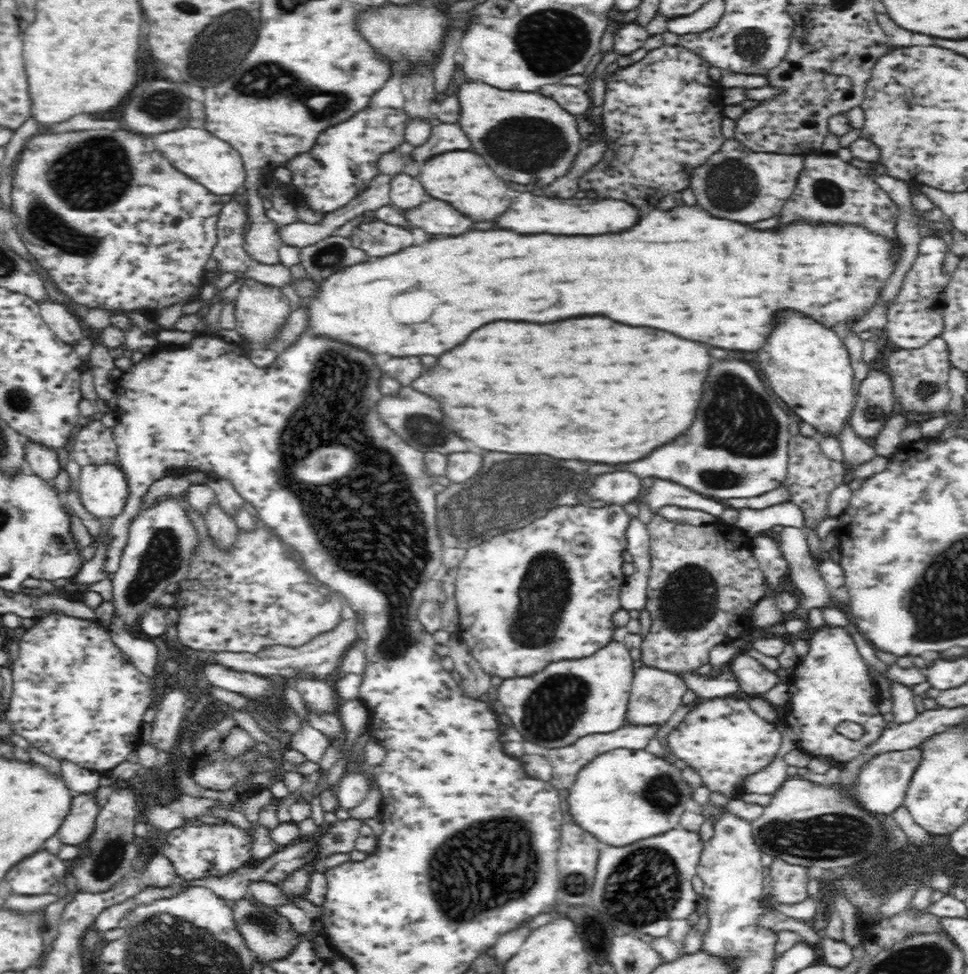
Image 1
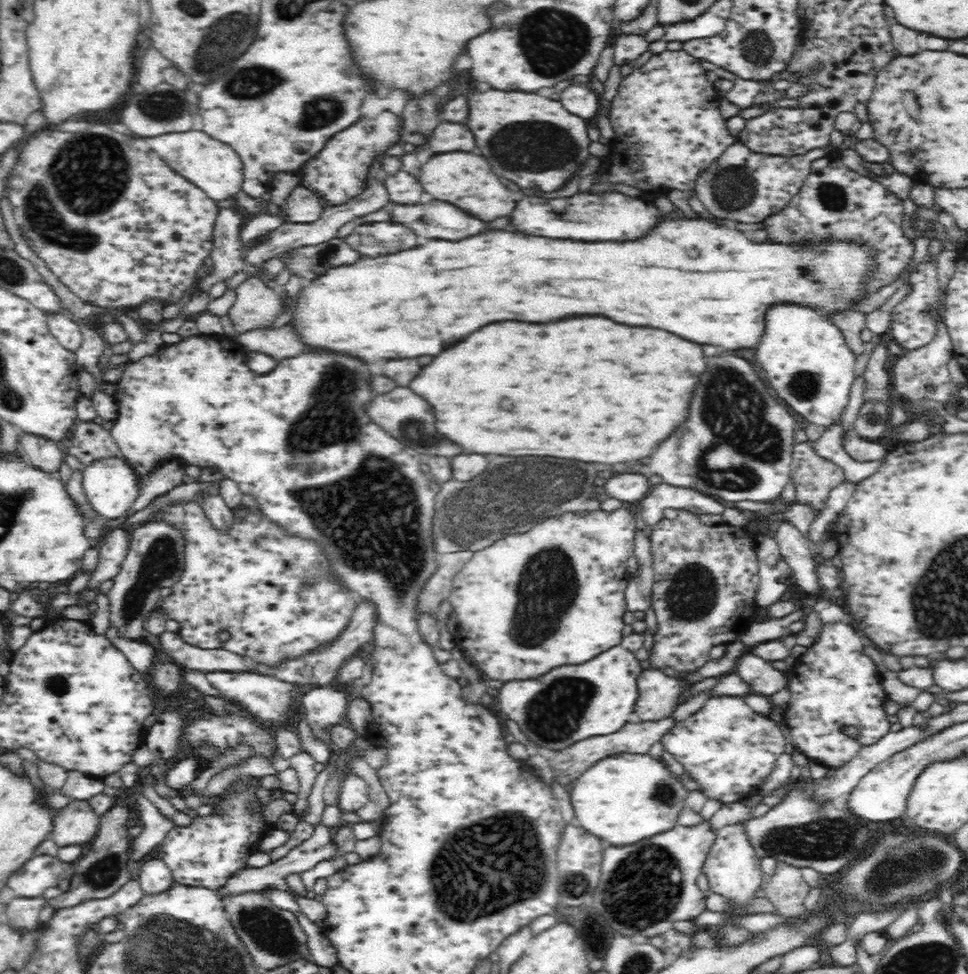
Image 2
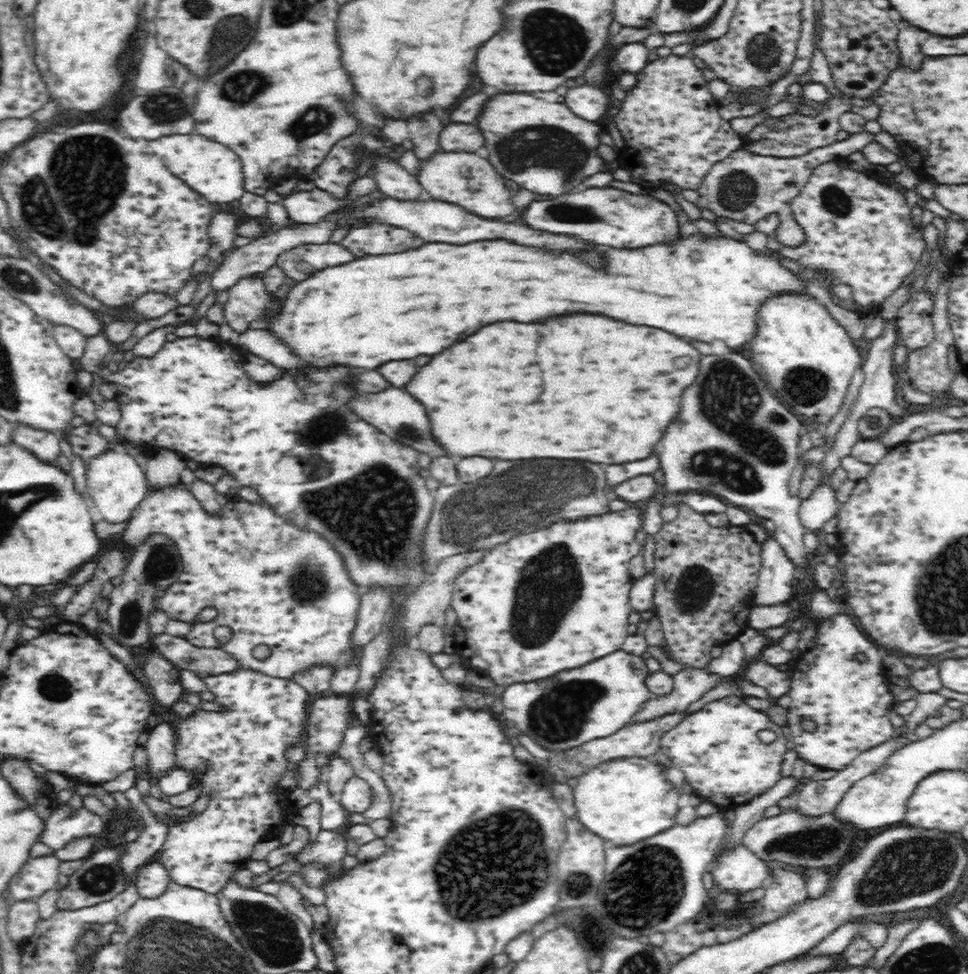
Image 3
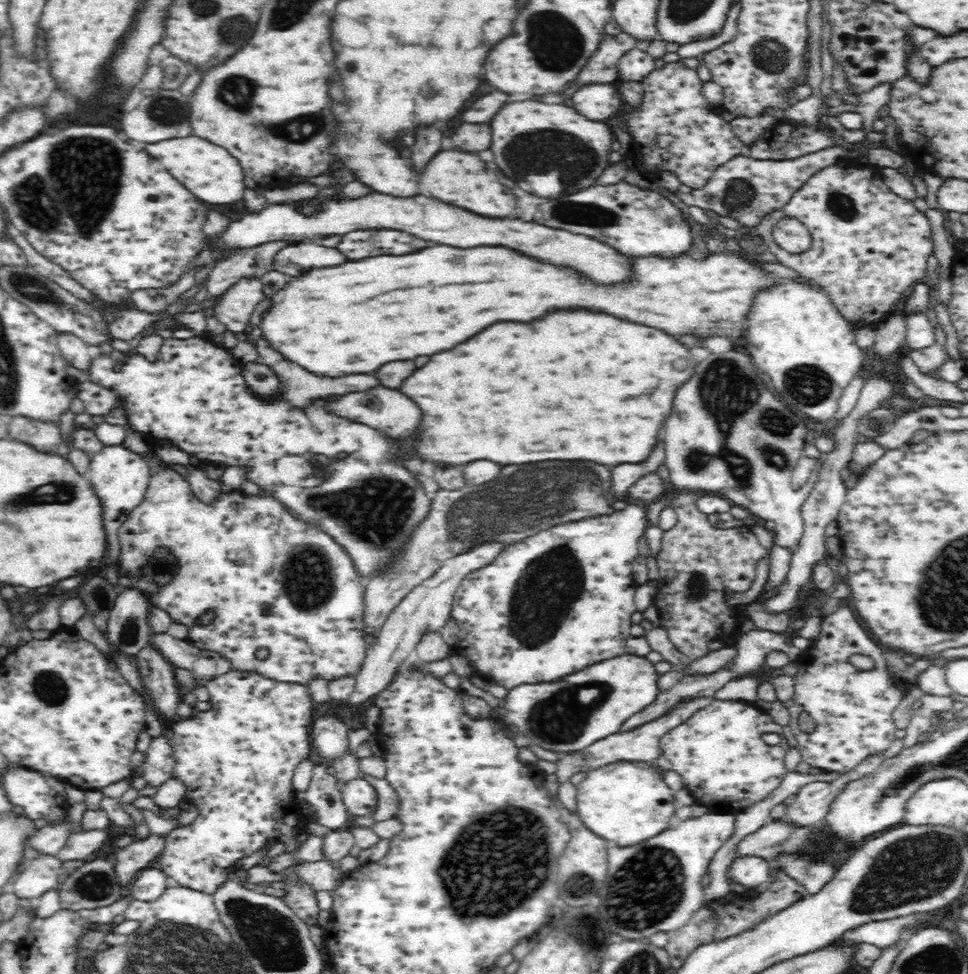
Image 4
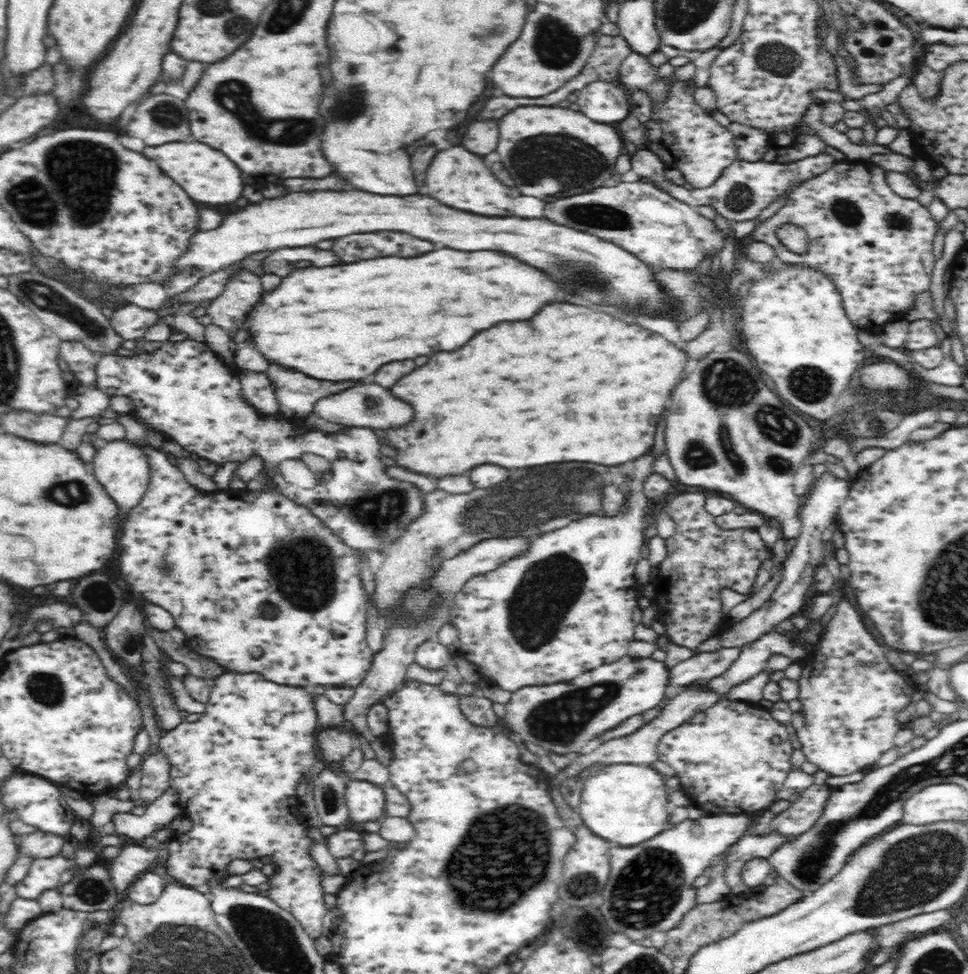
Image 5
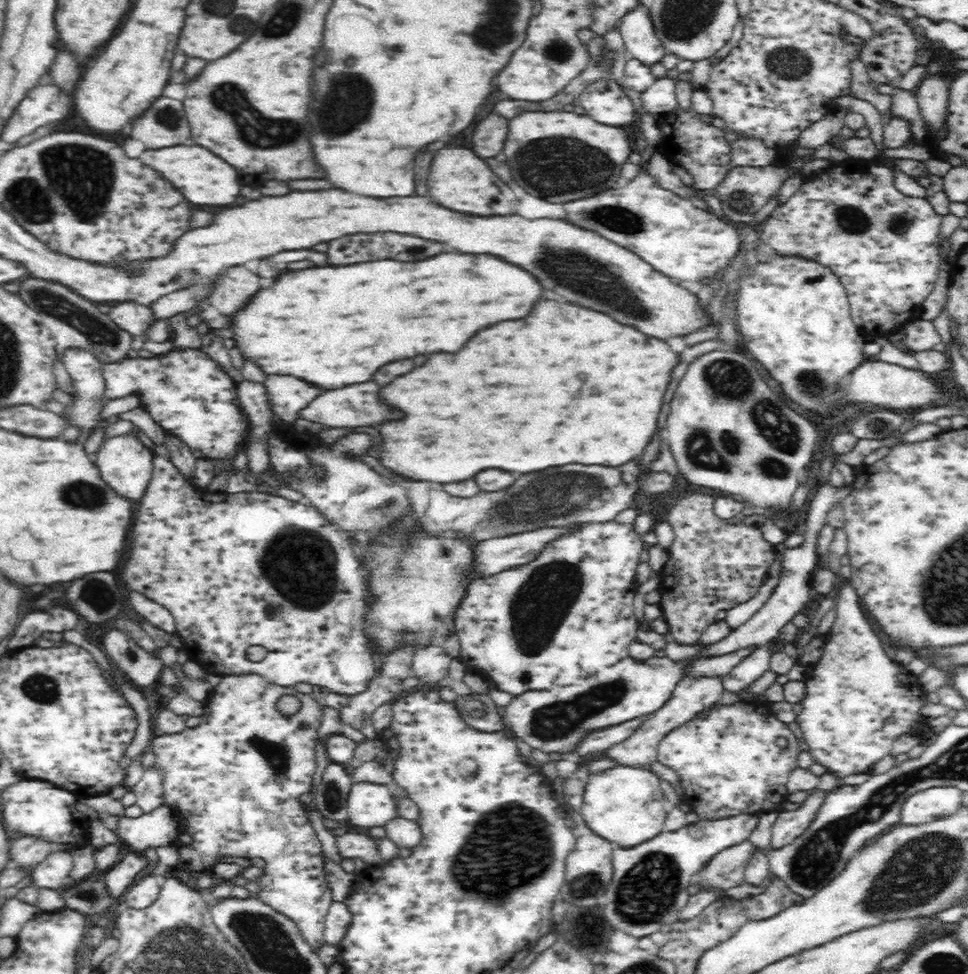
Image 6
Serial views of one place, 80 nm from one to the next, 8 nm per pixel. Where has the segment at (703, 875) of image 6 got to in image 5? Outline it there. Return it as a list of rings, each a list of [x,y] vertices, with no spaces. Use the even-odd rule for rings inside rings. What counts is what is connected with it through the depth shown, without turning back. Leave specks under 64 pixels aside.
[[[771,831],[768,835],[748,835],[741,837],[723,853],[723,877],[728,888],[734,895],[747,892],[749,886],[742,879],[742,870],[748,860],[754,858],[765,858],[776,850],[782,843],[791,838],[783,838]]]

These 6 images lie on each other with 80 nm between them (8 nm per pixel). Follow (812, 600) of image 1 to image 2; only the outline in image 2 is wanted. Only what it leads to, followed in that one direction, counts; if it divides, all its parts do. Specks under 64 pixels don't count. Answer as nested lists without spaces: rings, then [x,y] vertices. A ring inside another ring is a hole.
[[[778,520],[774,538],[784,561],[793,570],[796,583],[810,595],[818,595],[822,589],[818,583],[815,566],[818,562],[810,554],[808,540],[792,521]],[[798,608],[778,620],[768,620],[765,622],[758,622],[752,620],[748,630],[740,636],[740,641],[749,647],[760,644],[766,641],[781,639],[783,636],[790,634],[789,624],[799,621],[804,615],[804,608]]]

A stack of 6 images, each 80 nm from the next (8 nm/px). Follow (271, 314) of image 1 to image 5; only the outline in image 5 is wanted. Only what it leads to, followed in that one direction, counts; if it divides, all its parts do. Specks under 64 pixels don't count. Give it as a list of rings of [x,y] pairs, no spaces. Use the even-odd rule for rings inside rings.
[[[249,269],[232,272],[223,291],[206,307],[206,315],[212,324],[220,326],[221,330],[238,328],[244,322],[246,312],[256,304],[256,300],[260,300],[260,278],[260,274],[252,273]]]

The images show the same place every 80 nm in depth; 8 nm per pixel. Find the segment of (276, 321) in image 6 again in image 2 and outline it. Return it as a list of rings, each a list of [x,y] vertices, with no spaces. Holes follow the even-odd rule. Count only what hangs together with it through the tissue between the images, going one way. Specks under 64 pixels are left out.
[[[670,220],[668,228],[664,232],[656,232],[652,240],[644,240],[644,244],[584,244],[584,242],[572,242],[572,240],[550,240],[550,238],[536,238],[536,240],[524,240],[522,236],[512,236],[508,232],[492,232],[492,236],[476,236],[476,240],[462,240],[460,244],[444,242],[444,240],[428,240],[420,248],[376,256],[376,258],[360,258],[354,264],[336,266],[326,270],[322,276],[312,280],[308,286],[304,286],[298,292],[298,306],[292,310],[290,324],[294,326],[300,342],[310,352],[334,352],[340,356],[356,358],[364,364],[370,364],[370,360],[400,360],[400,358],[416,358],[416,356],[438,356],[446,348],[454,346],[456,342],[464,340],[468,334],[476,332],[478,328],[500,322],[500,320],[516,320],[516,322],[550,322],[564,316],[574,314],[602,314],[622,324],[632,326],[652,326],[668,330],[676,336],[682,336],[686,340],[698,342],[698,344],[720,344],[728,350],[736,348],[750,348],[760,338],[760,328],[764,328],[764,308],[768,308],[776,300],[800,300],[800,304],[816,304],[826,306],[830,311],[853,308],[856,302],[863,300],[861,288],[865,281],[865,274],[873,269],[873,256],[871,248],[867,246],[849,246],[845,242],[828,242],[828,246],[822,248],[828,256],[812,256],[812,252],[792,252],[792,248],[780,248],[772,244],[752,244],[742,232],[720,228],[712,222],[704,220],[684,220],[676,222]],[[798,268],[806,268],[808,274],[798,274]]]

